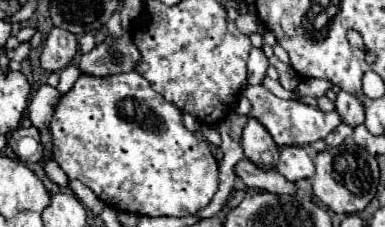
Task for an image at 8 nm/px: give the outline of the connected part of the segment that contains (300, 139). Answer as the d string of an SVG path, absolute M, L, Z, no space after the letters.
M247 85L247 87L243 87L243 95L251 103L251 113L249 115L265 125L265 129L271 133L271 137L273 137L273 141L277 145L311 145L317 139L327 137L337 125L343 123L343 119L341 119L341 115L337 111L323 113L321 109L305 105L305 103L297 101L297 99L283 101L283 99L275 97L263 85Z

